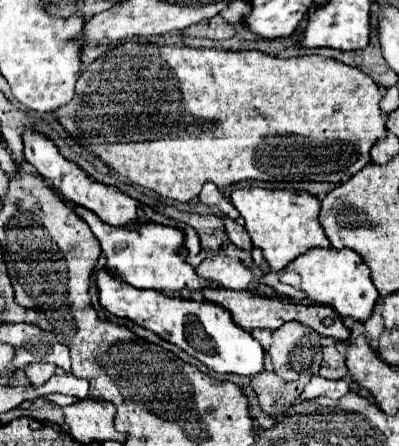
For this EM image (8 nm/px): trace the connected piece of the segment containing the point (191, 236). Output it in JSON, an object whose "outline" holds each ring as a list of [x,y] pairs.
{"outline":[[[180,223],[178,225],[178,229],[182,229],[184,233],[186,233],[186,249],[188,249],[188,253],[190,255],[196,255],[198,251],[200,251],[200,239],[198,239],[198,233],[190,227],[190,225],[186,225],[186,223]]]}

